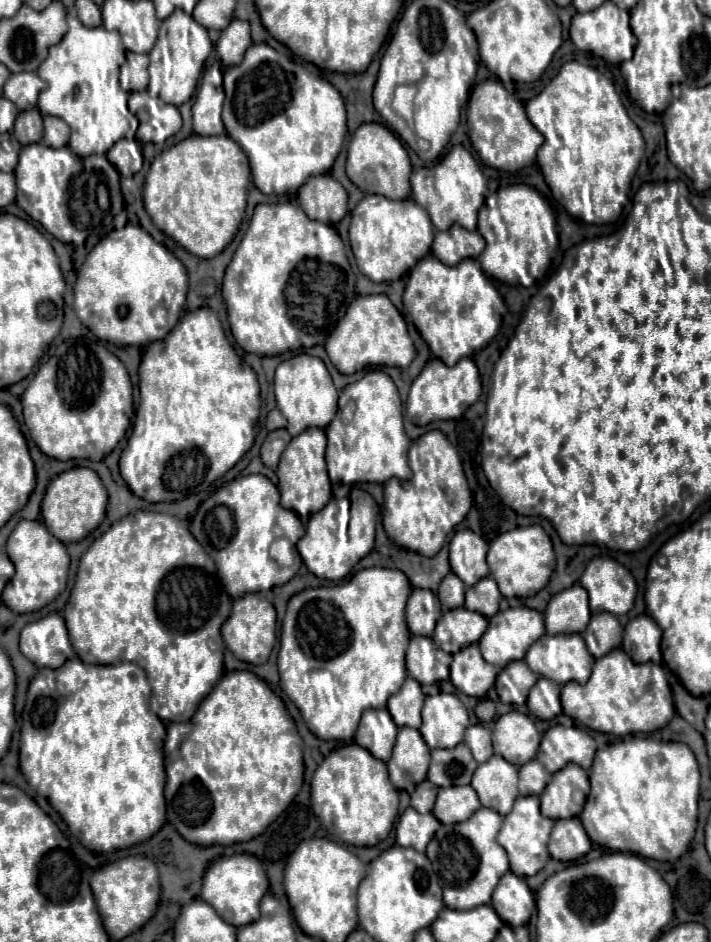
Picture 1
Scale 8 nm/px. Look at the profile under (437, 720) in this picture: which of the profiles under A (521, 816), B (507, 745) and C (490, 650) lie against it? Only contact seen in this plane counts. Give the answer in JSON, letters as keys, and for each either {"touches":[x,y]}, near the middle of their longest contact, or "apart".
{"A":"apart","B":"apart","C":"apart"}

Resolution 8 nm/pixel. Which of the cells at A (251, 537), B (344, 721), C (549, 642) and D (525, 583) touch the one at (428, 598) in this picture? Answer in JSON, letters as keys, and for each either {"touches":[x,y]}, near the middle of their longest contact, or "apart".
{"A":"apart","B":{"touches":[405,613]},"C":"apart","D":"apart"}

